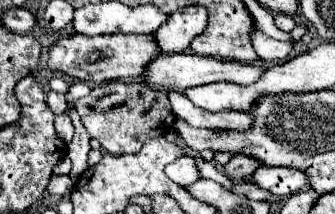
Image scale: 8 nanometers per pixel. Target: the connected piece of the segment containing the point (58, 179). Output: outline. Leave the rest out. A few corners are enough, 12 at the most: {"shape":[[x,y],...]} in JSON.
{"shape":[[52,176],[50,194],[70,194],[74,184],[68,176]]}

